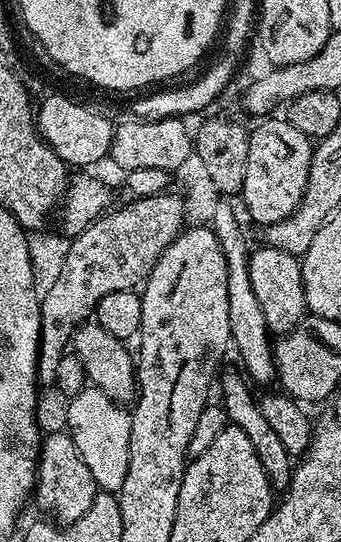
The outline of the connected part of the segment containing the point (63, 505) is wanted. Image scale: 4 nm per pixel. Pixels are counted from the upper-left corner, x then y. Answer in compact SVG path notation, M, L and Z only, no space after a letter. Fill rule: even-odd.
M61 430L41 440L32 495L35 500L38 498L40 510L50 511L49 518L55 524L65 525L79 519L89 509L100 489L92 473L88 473L88 465L84 465L84 457L80 457L69 430Z

